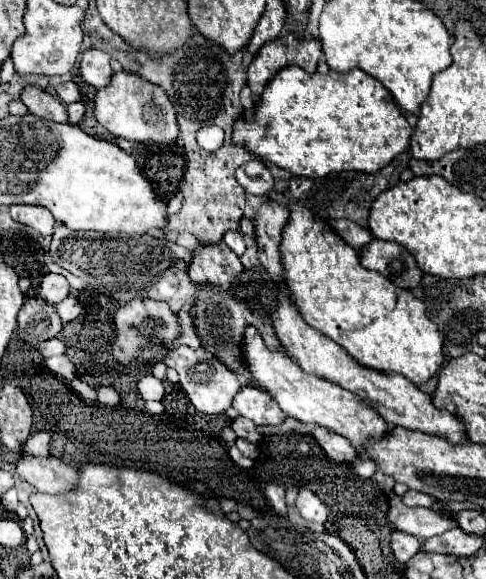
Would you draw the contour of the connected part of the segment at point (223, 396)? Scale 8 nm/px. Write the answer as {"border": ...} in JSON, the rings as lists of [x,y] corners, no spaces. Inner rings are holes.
{"border":[[[180,346],[180,348],[164,354],[160,360],[166,362],[170,368],[174,368],[180,374],[180,386],[184,388],[184,392],[188,394],[188,398],[196,406],[196,410],[200,410],[202,414],[222,414],[226,408],[232,406],[232,398],[240,390],[238,376],[208,350],[204,350],[204,348],[194,350],[188,346]]]}

